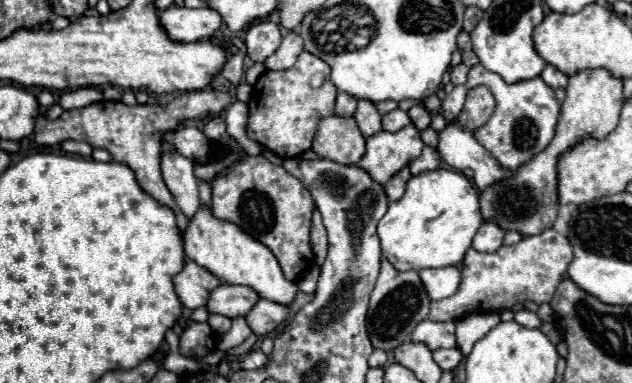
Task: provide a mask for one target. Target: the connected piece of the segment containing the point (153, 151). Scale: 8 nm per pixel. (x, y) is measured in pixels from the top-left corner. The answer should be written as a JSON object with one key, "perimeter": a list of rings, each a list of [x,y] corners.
{"perimeter":[[[192,91],[184,93],[176,99],[172,99],[168,105],[126,105],[122,101],[98,101],[80,109],[64,111],[58,119],[48,121],[46,117],[38,117],[36,121],[36,143],[40,145],[58,145],[62,141],[86,141],[88,145],[108,149],[112,159],[118,163],[126,163],[140,181],[140,187],[150,193],[156,201],[162,205],[168,205],[176,213],[176,221],[180,231],[184,231],[184,225],[188,223],[188,217],[180,213],[180,209],[174,203],[174,197],[170,195],[168,187],[162,181],[160,173],[160,151],[162,151],[162,137],[168,131],[176,131],[184,121],[188,119],[204,119],[220,115],[230,105],[230,95],[222,91]]]}

